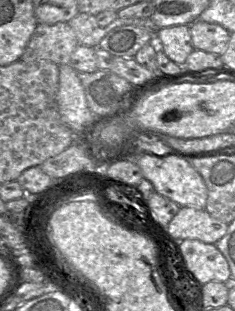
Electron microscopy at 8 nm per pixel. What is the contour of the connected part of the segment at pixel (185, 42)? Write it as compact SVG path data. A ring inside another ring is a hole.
M189 25L160 28L154 36L156 52L163 51L173 62L184 66L194 50Z

